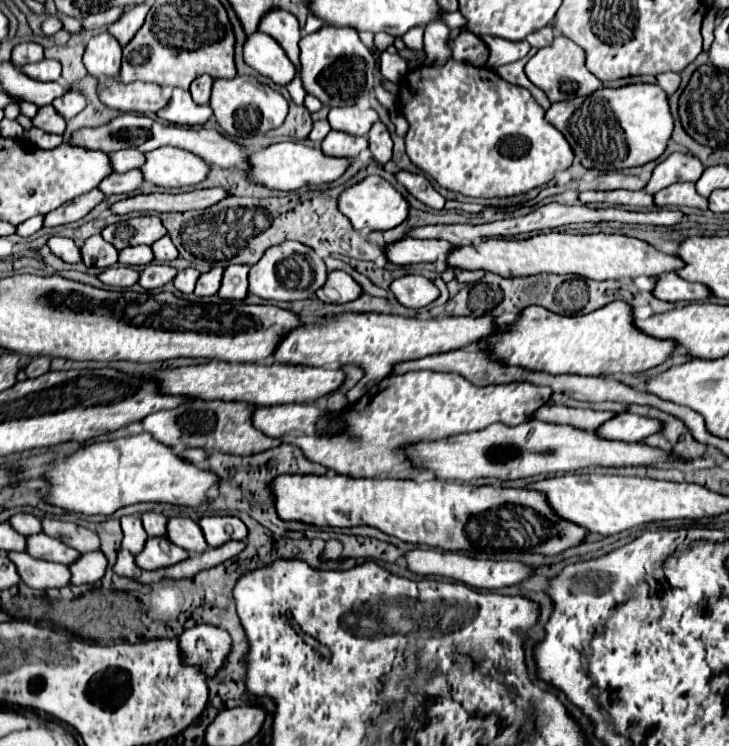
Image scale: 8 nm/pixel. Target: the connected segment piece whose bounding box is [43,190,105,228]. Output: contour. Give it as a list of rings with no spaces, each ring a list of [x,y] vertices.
[[[91,190],[85,192],[81,196],[77,196],[75,200],[65,202],[63,206],[59,206],[57,210],[49,212],[43,216],[43,226],[51,228],[51,226],[61,226],[61,224],[69,224],[75,222],[79,218],[83,218],[85,214],[89,214],[89,210],[93,210],[105,196],[99,190]]]

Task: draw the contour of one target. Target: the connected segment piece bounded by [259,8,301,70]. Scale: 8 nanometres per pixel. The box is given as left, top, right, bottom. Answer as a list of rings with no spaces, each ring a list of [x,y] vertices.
[[[277,8],[273,10],[273,14],[267,14],[267,18],[263,18],[259,30],[275,38],[285,50],[285,54],[289,56],[289,60],[293,62],[293,66],[299,70],[299,46],[297,44],[301,38],[301,30],[299,30],[297,18]]]

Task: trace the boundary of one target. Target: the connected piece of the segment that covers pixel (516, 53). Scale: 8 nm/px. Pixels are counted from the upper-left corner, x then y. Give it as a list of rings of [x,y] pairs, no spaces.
[[[483,36],[485,44],[489,46],[489,60],[487,60],[487,66],[497,70],[499,66],[505,66],[509,62],[517,62],[519,58],[523,58],[531,46],[527,40],[521,40],[521,42],[511,42],[511,40],[503,40],[503,38],[497,38],[497,36]]]

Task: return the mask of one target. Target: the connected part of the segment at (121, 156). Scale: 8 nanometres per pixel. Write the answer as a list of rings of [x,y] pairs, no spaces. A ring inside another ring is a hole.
[[[125,148],[125,150],[117,150],[117,152],[109,154],[109,160],[113,162],[111,168],[113,168],[115,172],[127,172],[127,170],[137,168],[137,166],[143,162],[143,154],[137,152],[137,150]]]

